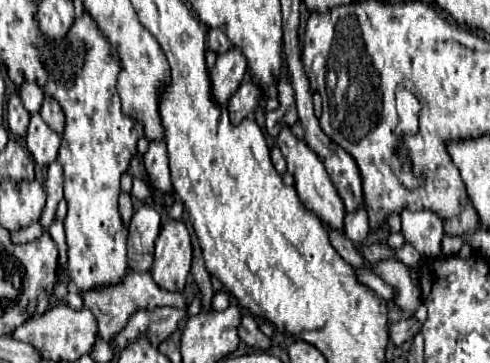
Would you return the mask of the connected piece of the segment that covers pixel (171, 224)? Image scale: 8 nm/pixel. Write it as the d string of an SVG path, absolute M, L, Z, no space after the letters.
M169 220L157 240L153 252L151 276L155 284L169 292L183 292L193 260L191 236L181 220Z

